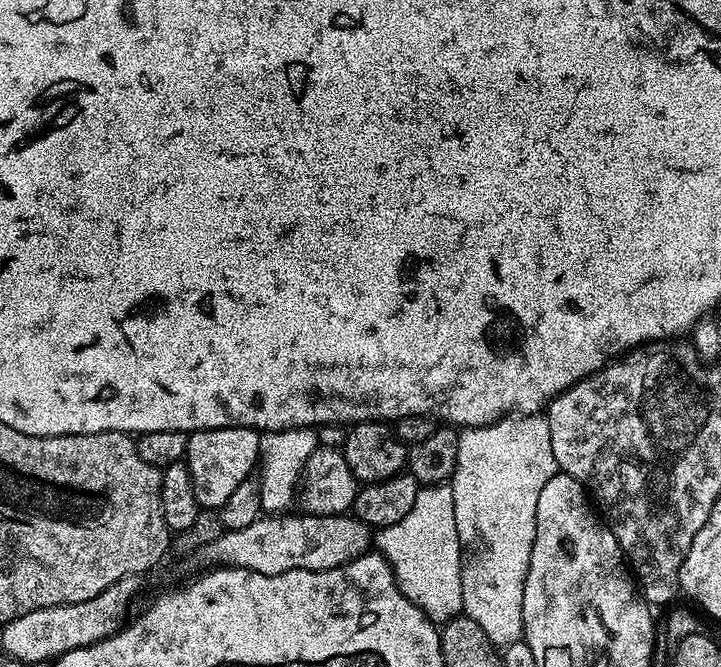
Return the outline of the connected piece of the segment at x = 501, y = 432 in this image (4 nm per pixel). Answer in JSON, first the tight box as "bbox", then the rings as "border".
{"bbox":[450,414,557,646],"border":[[[509,414],[496,420],[492,424],[484,424],[480,428],[464,428],[458,435],[458,458],[456,469],[452,471],[450,483],[454,494],[454,522],[458,530],[460,547],[464,561],[462,562],[462,602],[464,603],[463,615],[474,618],[478,626],[486,634],[486,638],[494,646],[507,646],[521,639],[524,631],[522,622],[522,594],[524,593],[524,579],[528,573],[530,550],[534,546],[536,533],[536,511],[538,510],[538,494],[542,494],[542,486],[557,474],[554,450],[550,446],[550,426],[548,417],[544,414]]]}

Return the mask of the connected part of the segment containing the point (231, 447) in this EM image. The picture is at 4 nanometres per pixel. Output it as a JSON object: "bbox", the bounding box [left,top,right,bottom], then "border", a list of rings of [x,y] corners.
{"bbox":[186,428,261,510],"border":[[[211,428],[193,432],[188,437],[186,463],[199,507],[220,510],[235,492],[241,491],[244,479],[253,475],[260,454],[261,433],[254,428]]]}

